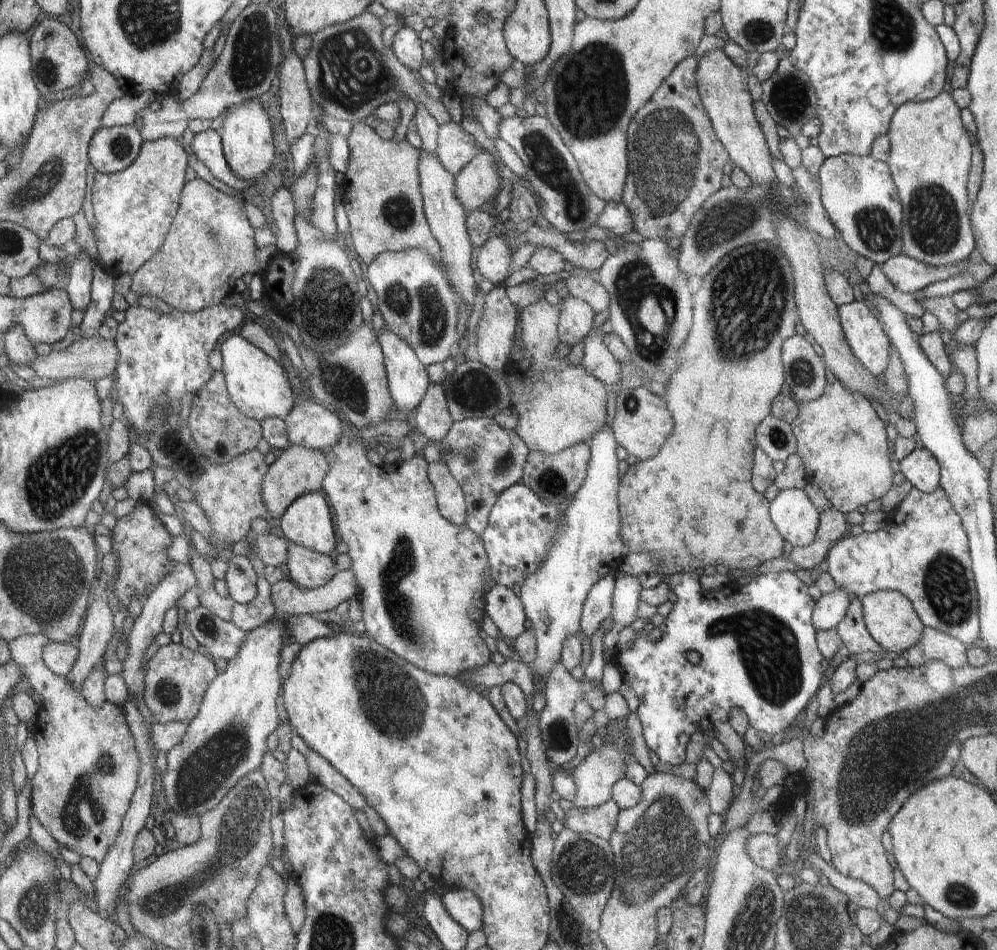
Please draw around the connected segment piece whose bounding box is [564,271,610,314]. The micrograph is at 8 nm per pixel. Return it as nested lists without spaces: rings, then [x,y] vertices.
[[[575,272],[566,275],[565,282],[569,294],[589,304],[595,314],[608,308],[610,296],[602,283],[596,282],[590,274]]]

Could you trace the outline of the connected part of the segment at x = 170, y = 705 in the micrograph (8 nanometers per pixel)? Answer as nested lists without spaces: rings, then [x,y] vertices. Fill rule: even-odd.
[[[180,643],[161,646],[154,659],[147,662],[144,701],[156,723],[190,722],[198,716],[206,688],[221,669],[208,656]]]

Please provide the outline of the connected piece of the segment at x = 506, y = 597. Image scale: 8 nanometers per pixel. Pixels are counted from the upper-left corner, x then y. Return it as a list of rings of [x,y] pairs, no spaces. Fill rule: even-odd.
[[[495,584],[486,595],[485,612],[496,624],[500,637],[508,642],[526,632],[523,602],[510,588]]]

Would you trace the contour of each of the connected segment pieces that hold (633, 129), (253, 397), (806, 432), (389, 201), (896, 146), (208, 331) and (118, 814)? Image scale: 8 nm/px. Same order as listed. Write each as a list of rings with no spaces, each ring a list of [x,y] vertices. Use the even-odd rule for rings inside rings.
[[[688,56],[679,62],[652,98],[636,112],[628,126],[627,158],[630,160],[630,173],[626,178],[621,203],[628,206],[634,231],[645,239],[681,239],[688,230],[691,218],[700,210],[707,197],[723,187],[722,168],[728,164],[729,154],[718,140],[696,90],[697,64],[696,56]]]
[[[240,334],[226,338],[224,342],[220,342],[219,348],[223,358],[221,371],[234,406],[244,416],[258,422],[262,422],[266,418],[286,420],[288,414],[296,406],[296,398],[284,367],[270,358],[263,350],[248,340],[244,340]]]
[[[842,382],[826,383],[824,394],[813,401],[797,403],[798,416],[792,422],[797,447],[795,454],[806,470],[805,480],[816,484],[833,508],[844,513],[880,500],[890,490],[890,467],[885,423],[867,398],[850,392]]]
[[[364,121],[352,124],[347,142],[350,158],[342,186],[342,203],[349,220],[349,231],[344,239],[346,245],[358,254],[363,267],[376,260],[382,252],[400,252],[414,247],[428,250],[428,254],[444,270],[440,244],[425,217],[418,174],[418,149],[406,139],[380,138]]]
[[[945,91],[932,100],[902,103],[892,115],[887,135],[891,144],[887,163],[899,199],[902,200],[903,254],[934,268],[968,260],[976,248],[968,216],[971,206],[967,189],[972,162],[972,137],[964,128],[961,108]]]
[[[221,304],[193,313],[174,309],[172,314],[151,311],[144,306],[129,306],[125,310],[124,322],[121,322],[113,331],[119,352],[114,374],[115,386],[118,391],[116,401],[123,406],[123,421],[127,427],[137,433],[143,432],[154,406],[170,406],[175,400],[180,401],[184,394],[198,392],[206,382],[210,382],[214,371],[208,362],[208,354],[215,349],[216,342],[226,332],[232,332],[242,323],[244,323],[243,308],[226,308]]]
[[[44,634],[24,635],[8,643],[12,660],[20,666],[21,674],[40,697],[39,709],[33,728],[39,754],[39,767],[32,778],[31,809],[44,830],[52,835],[59,846],[66,846],[81,857],[90,857],[102,864],[116,836],[120,832],[124,815],[130,808],[132,796],[138,788],[140,756],[136,752],[134,737],[125,717],[125,710],[106,701],[102,708],[94,708],[84,700],[81,692],[68,686],[68,680],[54,674],[41,657],[49,643]]]

